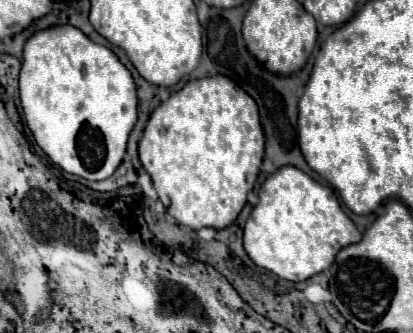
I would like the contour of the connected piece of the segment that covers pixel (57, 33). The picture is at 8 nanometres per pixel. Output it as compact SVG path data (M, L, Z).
M50 26L26 40L18 82L26 124L50 160L62 170L86 180L110 178L126 154L128 136L138 120L136 84L118 56L110 48L92 42L76 26Z

